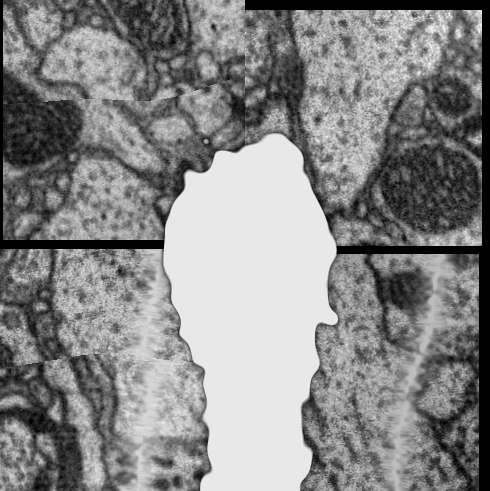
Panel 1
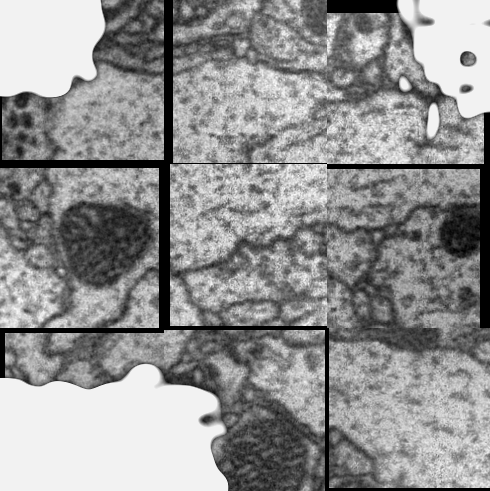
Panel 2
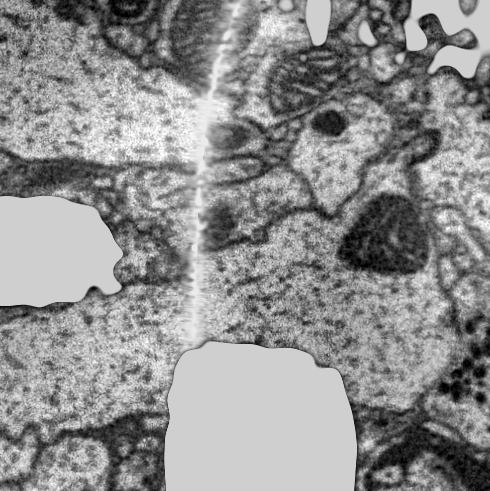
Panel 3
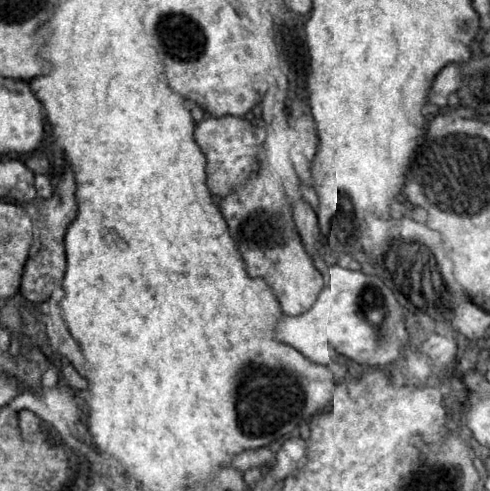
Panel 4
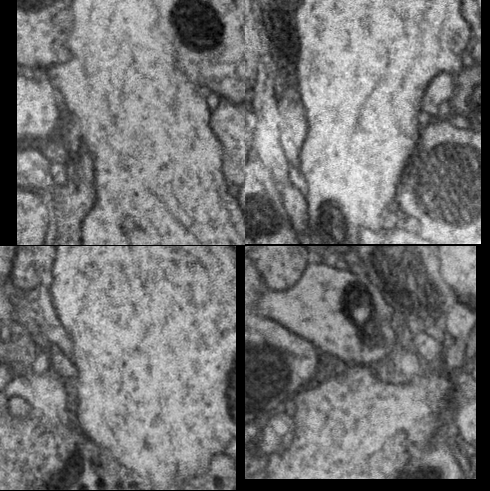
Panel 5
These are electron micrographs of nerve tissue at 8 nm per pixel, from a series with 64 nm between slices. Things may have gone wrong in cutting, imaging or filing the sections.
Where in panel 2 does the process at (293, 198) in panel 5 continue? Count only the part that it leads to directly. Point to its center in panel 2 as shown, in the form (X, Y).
(238, 317)

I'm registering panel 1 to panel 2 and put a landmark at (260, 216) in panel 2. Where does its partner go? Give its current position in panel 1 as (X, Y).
(438, 489)

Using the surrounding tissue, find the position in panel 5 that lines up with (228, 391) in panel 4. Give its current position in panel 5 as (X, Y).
(218, 379)

